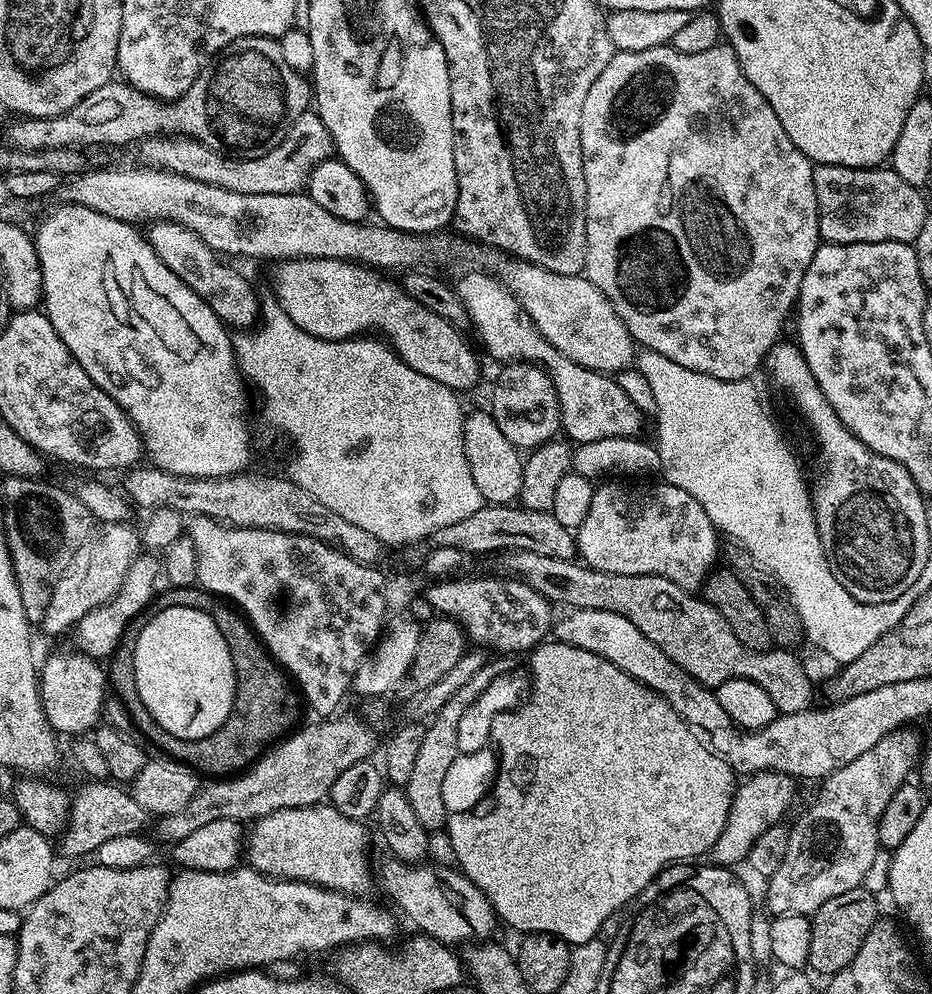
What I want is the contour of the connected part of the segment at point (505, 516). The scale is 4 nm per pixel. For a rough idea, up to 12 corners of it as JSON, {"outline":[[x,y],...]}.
{"outline":[[488,504],[442,526],[435,547],[576,560],[551,512]]}

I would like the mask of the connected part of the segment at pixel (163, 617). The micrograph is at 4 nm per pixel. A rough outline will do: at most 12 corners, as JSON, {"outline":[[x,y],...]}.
{"outline":[[203,607],[149,615],[138,694],[174,738],[206,738],[236,697]]}

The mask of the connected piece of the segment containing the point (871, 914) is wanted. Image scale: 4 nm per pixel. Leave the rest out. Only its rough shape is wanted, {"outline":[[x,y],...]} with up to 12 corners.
{"outline":[[861,886],[810,916],[807,967],[831,978],[850,966],[878,919]]}

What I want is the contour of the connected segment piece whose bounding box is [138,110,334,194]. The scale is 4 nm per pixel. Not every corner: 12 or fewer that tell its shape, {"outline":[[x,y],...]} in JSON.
{"outline":[[314,110],[258,158],[189,136],[139,141],[145,168],[238,194],[290,194],[334,152]]}

